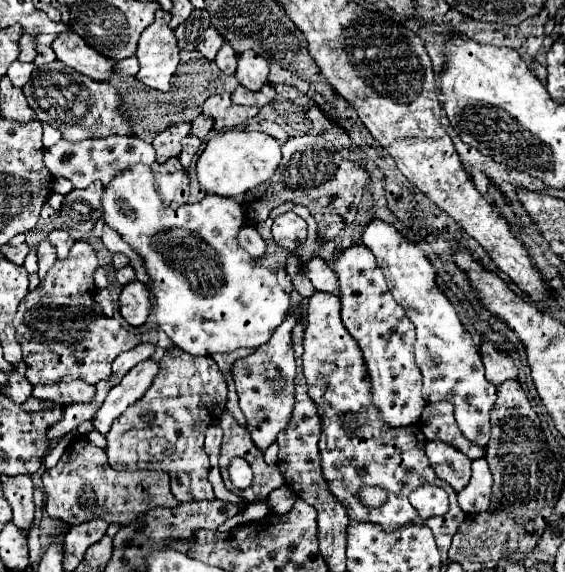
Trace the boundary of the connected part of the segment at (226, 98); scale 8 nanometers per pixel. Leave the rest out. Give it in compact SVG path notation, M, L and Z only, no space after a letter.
M228 92L214 94L204 102L206 116L214 118L214 130L224 130L224 128L234 128L242 126L248 120L252 120L258 114L256 106L238 106L232 102L232 96Z

